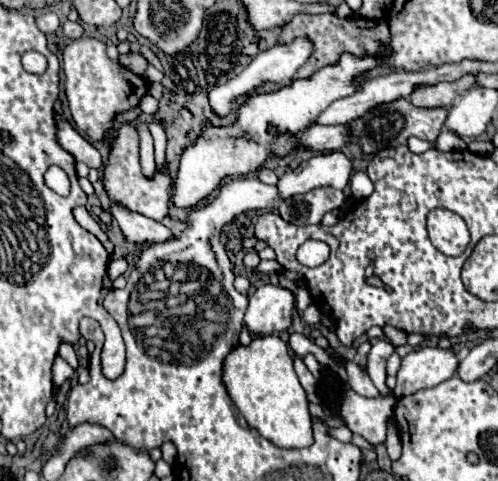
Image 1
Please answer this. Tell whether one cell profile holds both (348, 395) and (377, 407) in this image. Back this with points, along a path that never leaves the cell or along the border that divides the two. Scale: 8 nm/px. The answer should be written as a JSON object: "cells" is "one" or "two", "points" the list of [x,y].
{"cells":"one","points":[[363,407]]}

